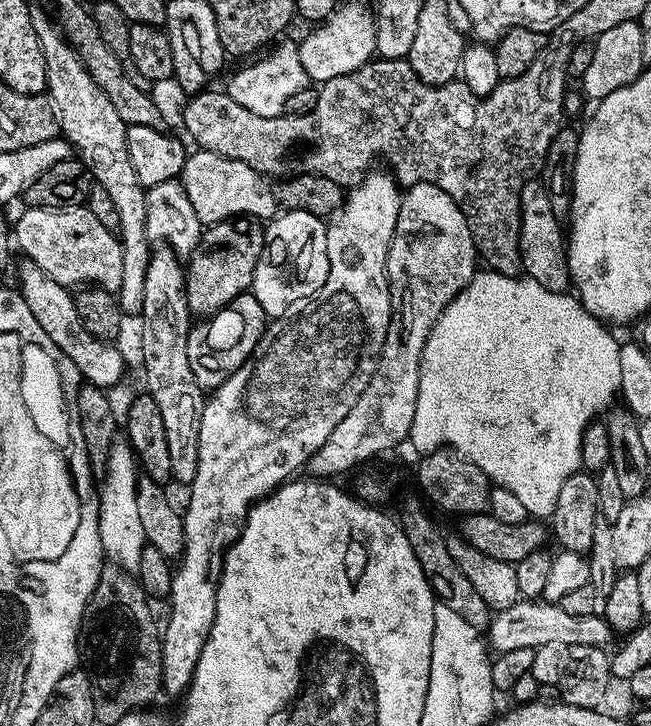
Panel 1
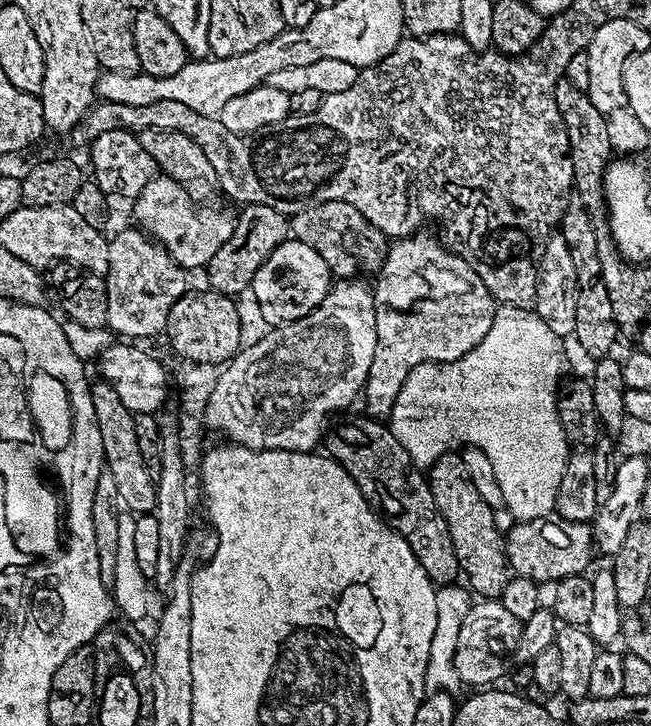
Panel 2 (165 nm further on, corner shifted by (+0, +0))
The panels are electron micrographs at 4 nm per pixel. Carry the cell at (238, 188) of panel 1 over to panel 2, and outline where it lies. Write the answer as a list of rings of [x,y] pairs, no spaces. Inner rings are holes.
[[[157,174],[153,180],[135,197],[132,212],[136,215],[135,223],[147,230],[165,250],[174,257],[176,263],[185,270],[203,269],[218,254],[222,242],[230,238],[237,217],[228,212],[219,212],[216,208],[196,208],[189,189],[179,180],[163,174]]]

